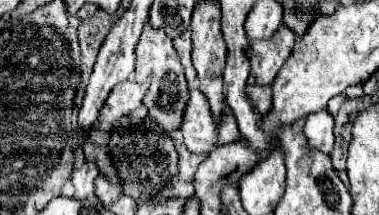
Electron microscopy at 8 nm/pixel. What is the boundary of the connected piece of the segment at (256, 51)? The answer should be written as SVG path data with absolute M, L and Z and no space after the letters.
M282 25L282 29L278 29L278 33L272 39L252 43L250 63L252 73L256 77L256 85L270 85L274 81L280 67L292 53L294 39L296 35Z

